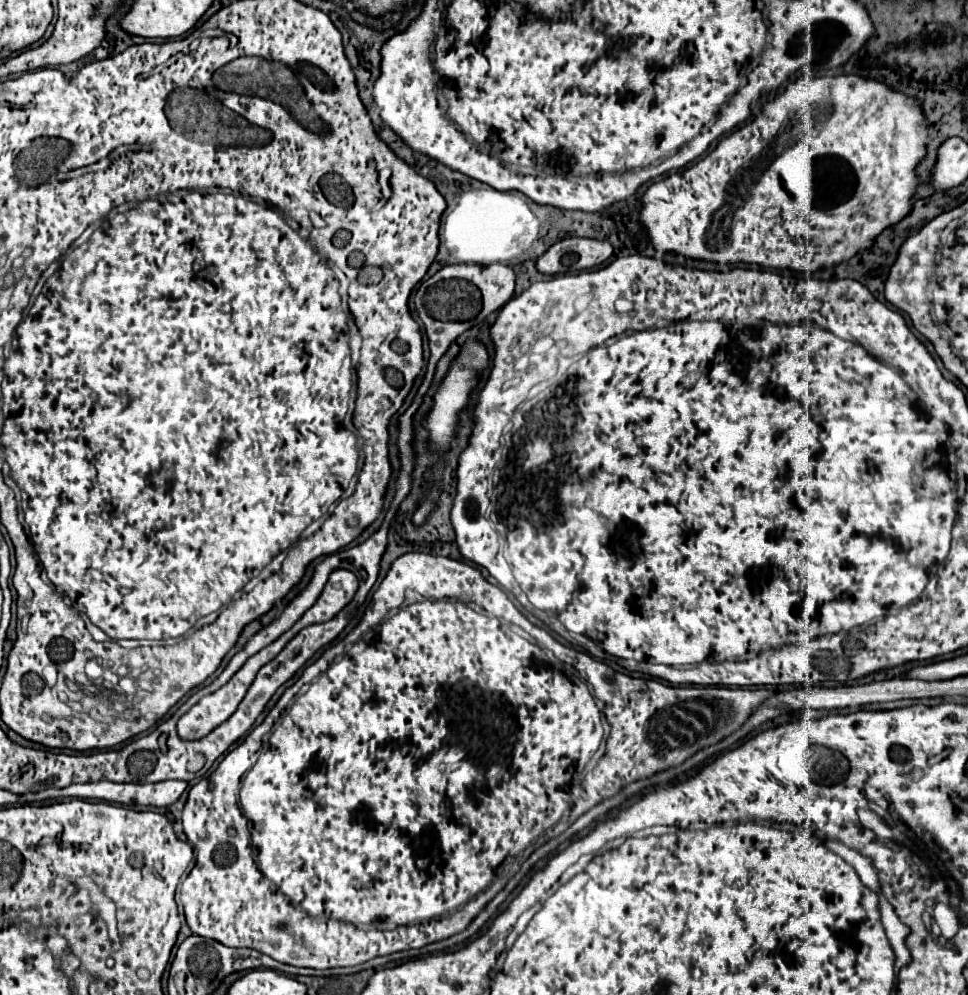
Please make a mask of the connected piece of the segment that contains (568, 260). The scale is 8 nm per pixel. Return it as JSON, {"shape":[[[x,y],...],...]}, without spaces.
{"shape":[[[566,237],[554,243],[542,257],[538,257],[536,269],[544,275],[578,273],[602,265],[606,259],[610,259],[612,251],[614,249],[608,241]]]}

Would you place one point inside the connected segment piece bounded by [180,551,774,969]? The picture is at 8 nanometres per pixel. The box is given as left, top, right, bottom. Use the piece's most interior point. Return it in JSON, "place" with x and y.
{"place":[385,813]}

